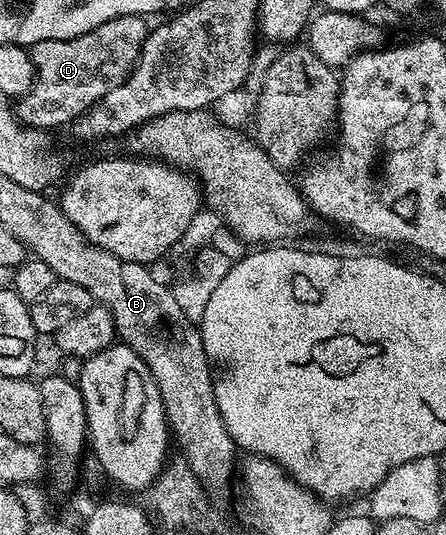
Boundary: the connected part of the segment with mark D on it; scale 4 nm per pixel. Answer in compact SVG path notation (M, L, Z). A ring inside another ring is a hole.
M120 16L70 40L44 40L32 44L37 76L29 93L16 101L18 120L29 128L42 130L72 125L133 73L149 30L146 17Z

